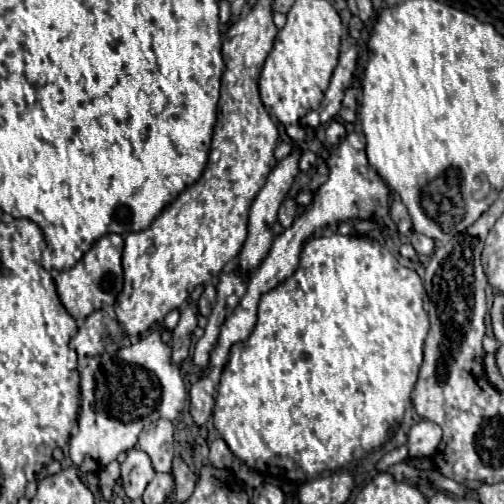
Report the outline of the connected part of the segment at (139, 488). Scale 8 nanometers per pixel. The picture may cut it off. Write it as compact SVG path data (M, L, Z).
M131 449L127 453L125 463L121 465L121 481L125 495L135 501L143 495L147 483L155 477L155 469L151 465L151 459L141 449Z

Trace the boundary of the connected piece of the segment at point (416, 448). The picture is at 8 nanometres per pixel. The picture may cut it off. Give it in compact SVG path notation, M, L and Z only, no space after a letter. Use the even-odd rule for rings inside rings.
M421 419L419 423L415 423L409 431L409 457L429 457L435 453L435 449L439 447L443 439L443 431L439 425Z

